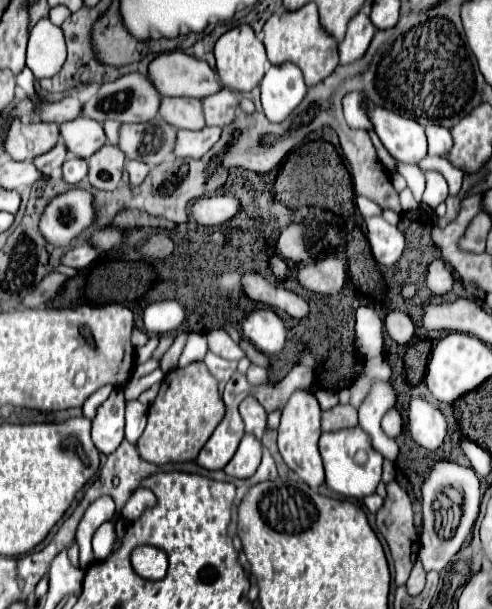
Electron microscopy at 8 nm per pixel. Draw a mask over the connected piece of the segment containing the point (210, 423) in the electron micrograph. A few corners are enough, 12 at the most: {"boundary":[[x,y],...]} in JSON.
{"boundary":[[204,362],[174,370],[136,442],[194,460],[226,414]]}

